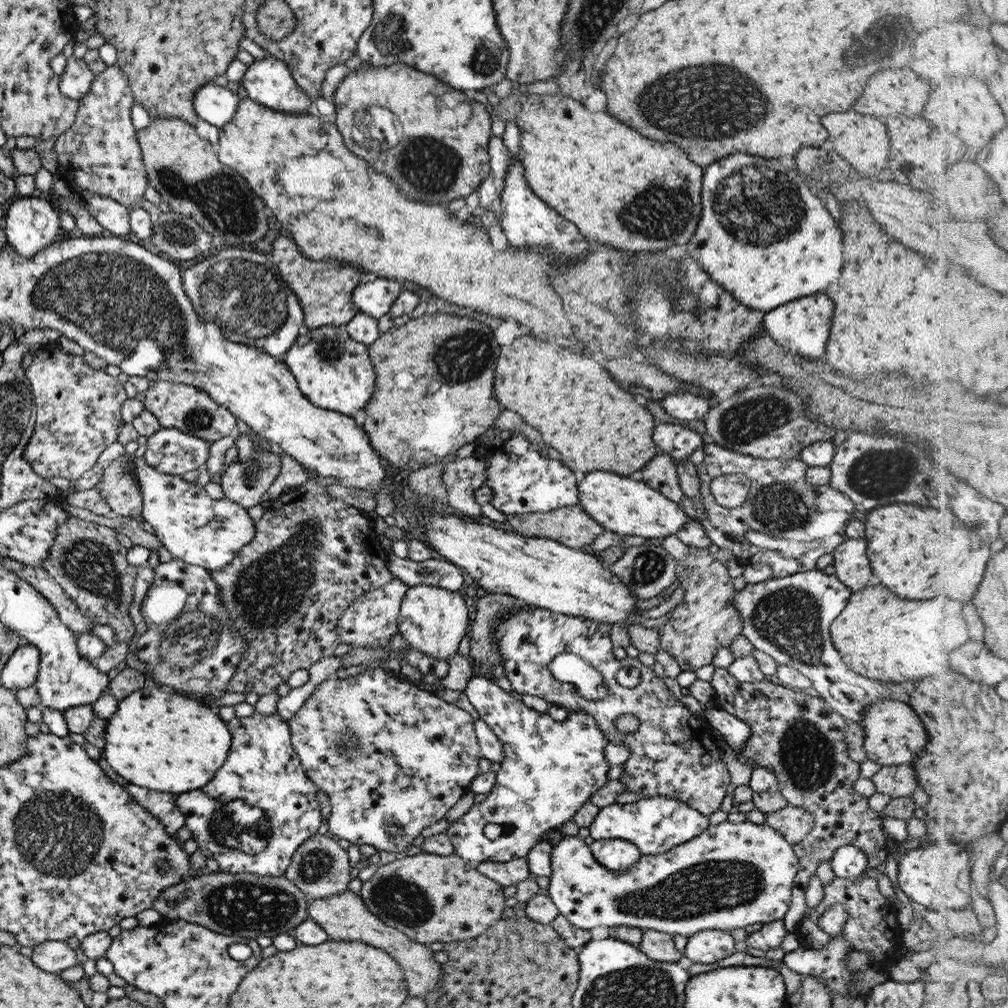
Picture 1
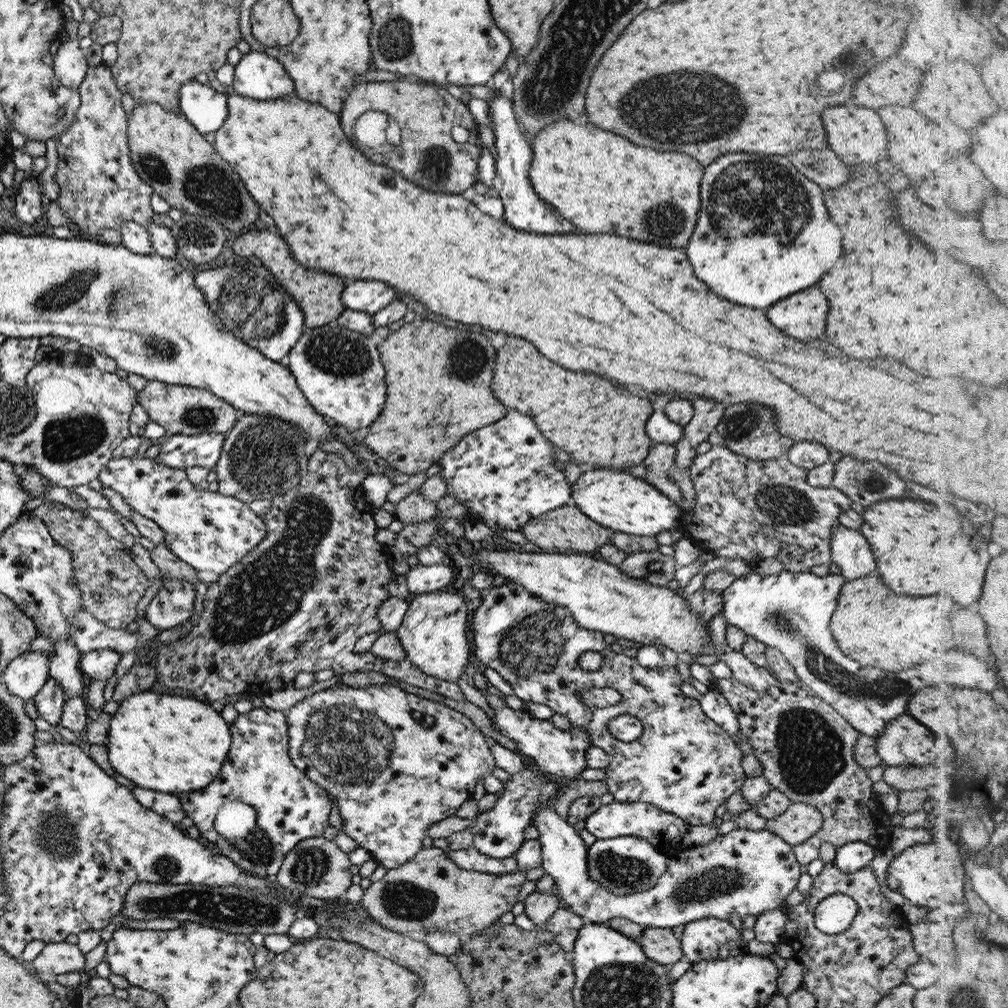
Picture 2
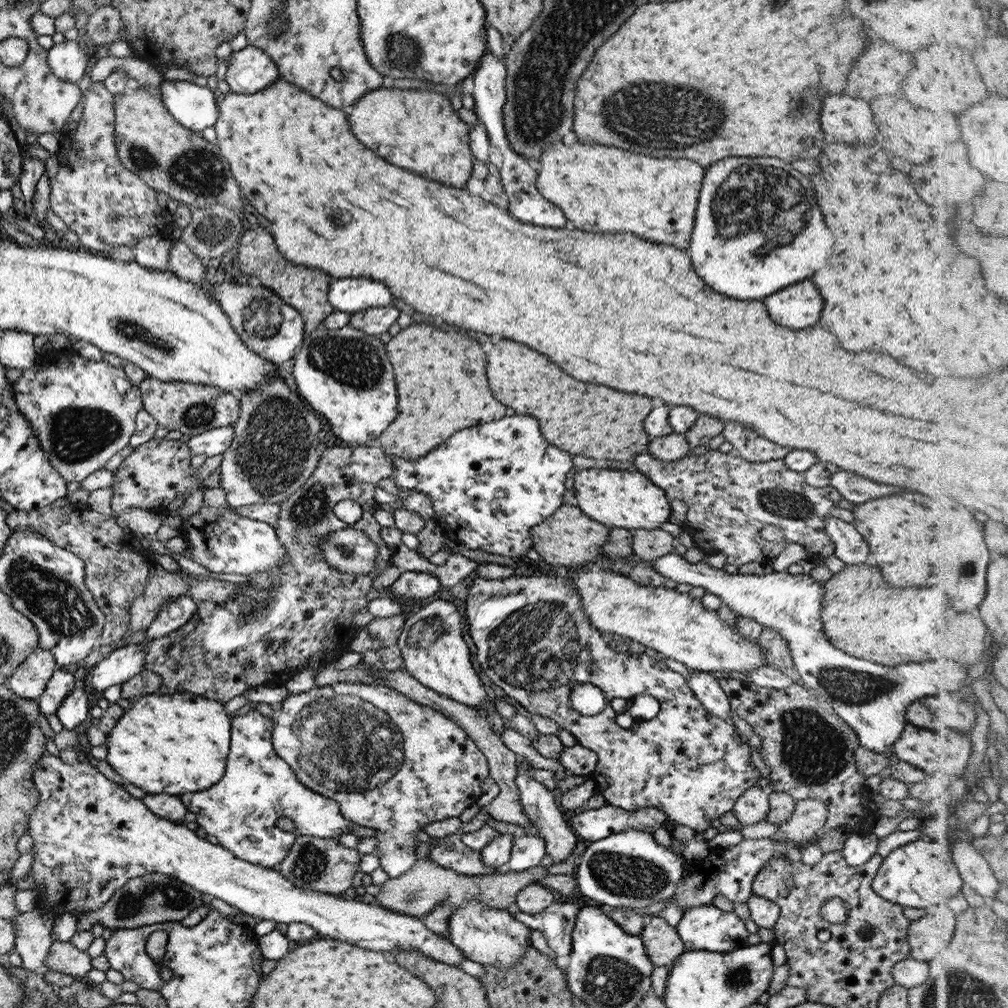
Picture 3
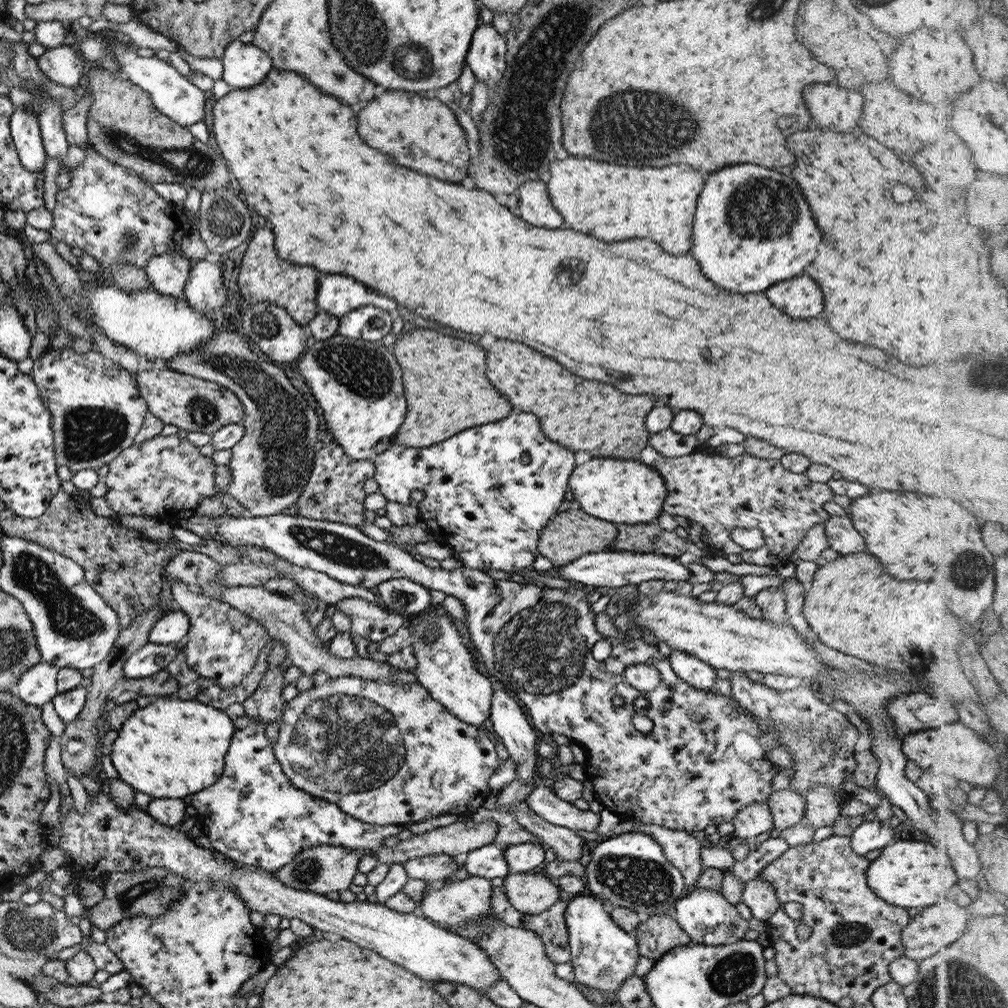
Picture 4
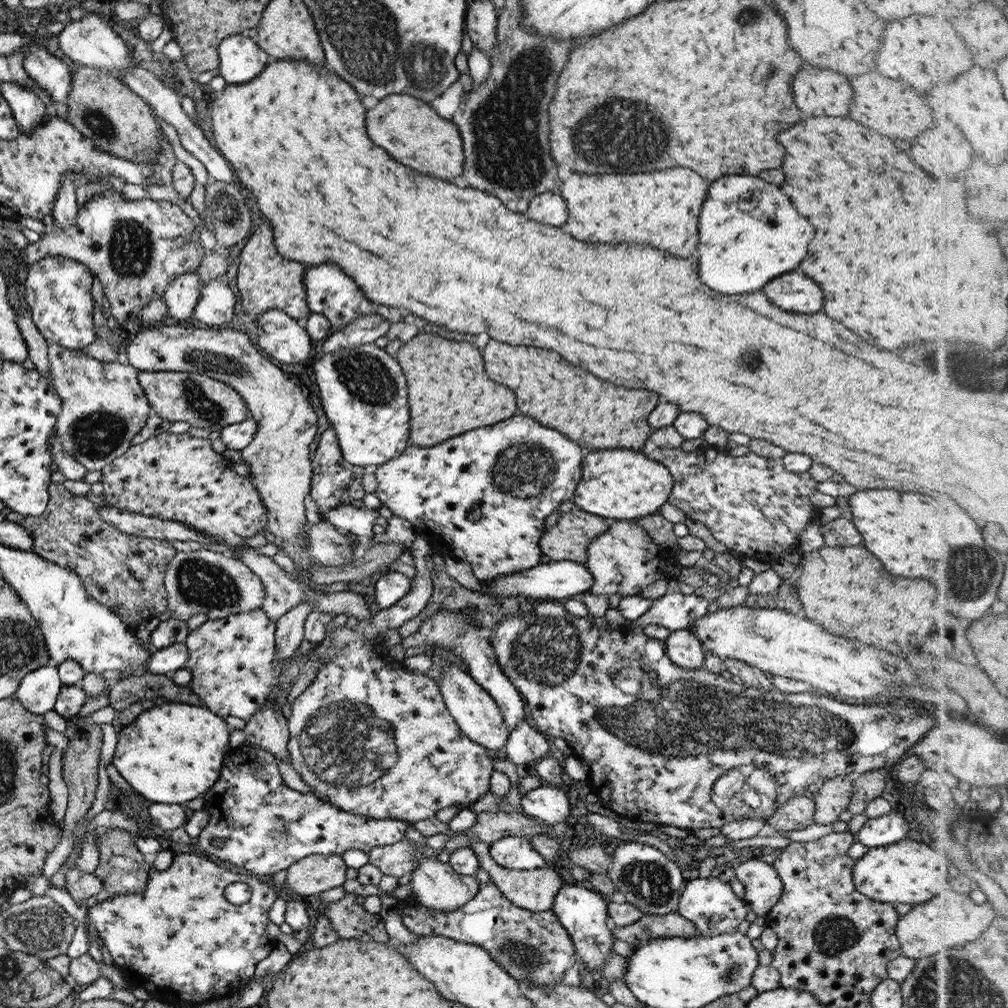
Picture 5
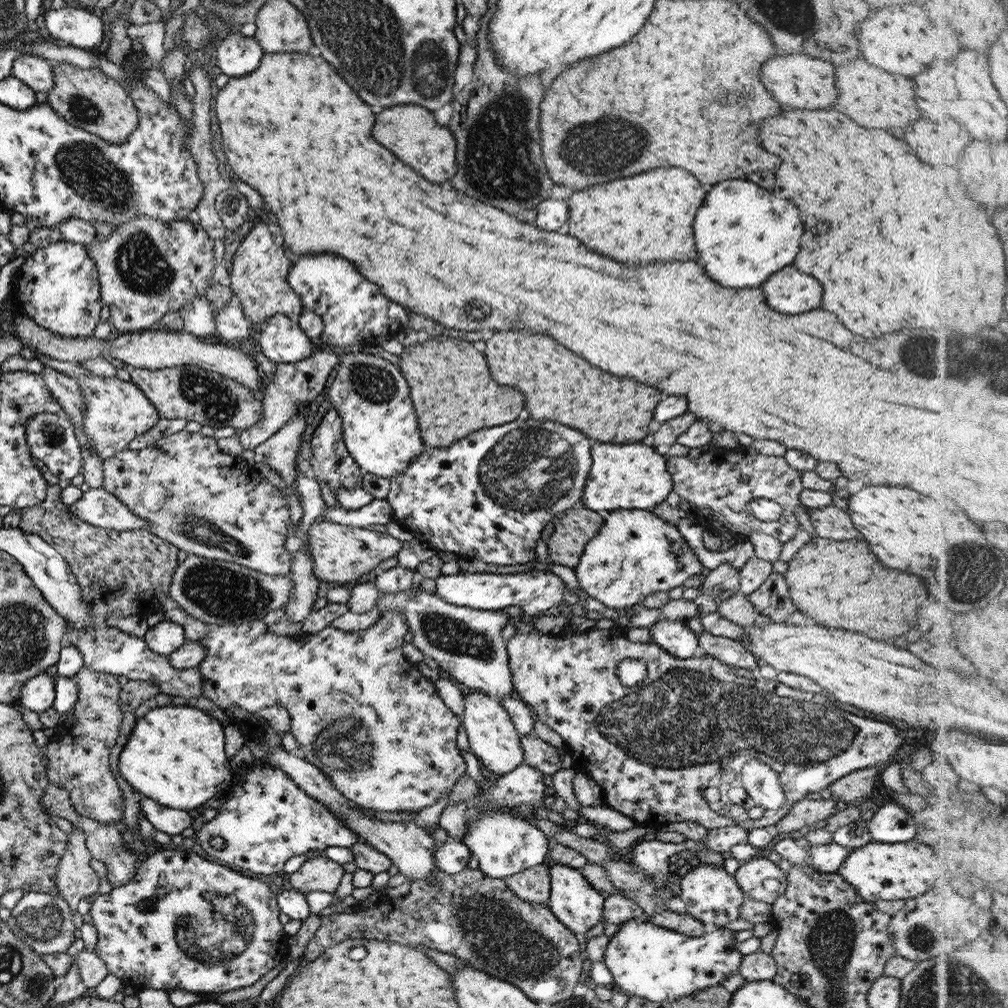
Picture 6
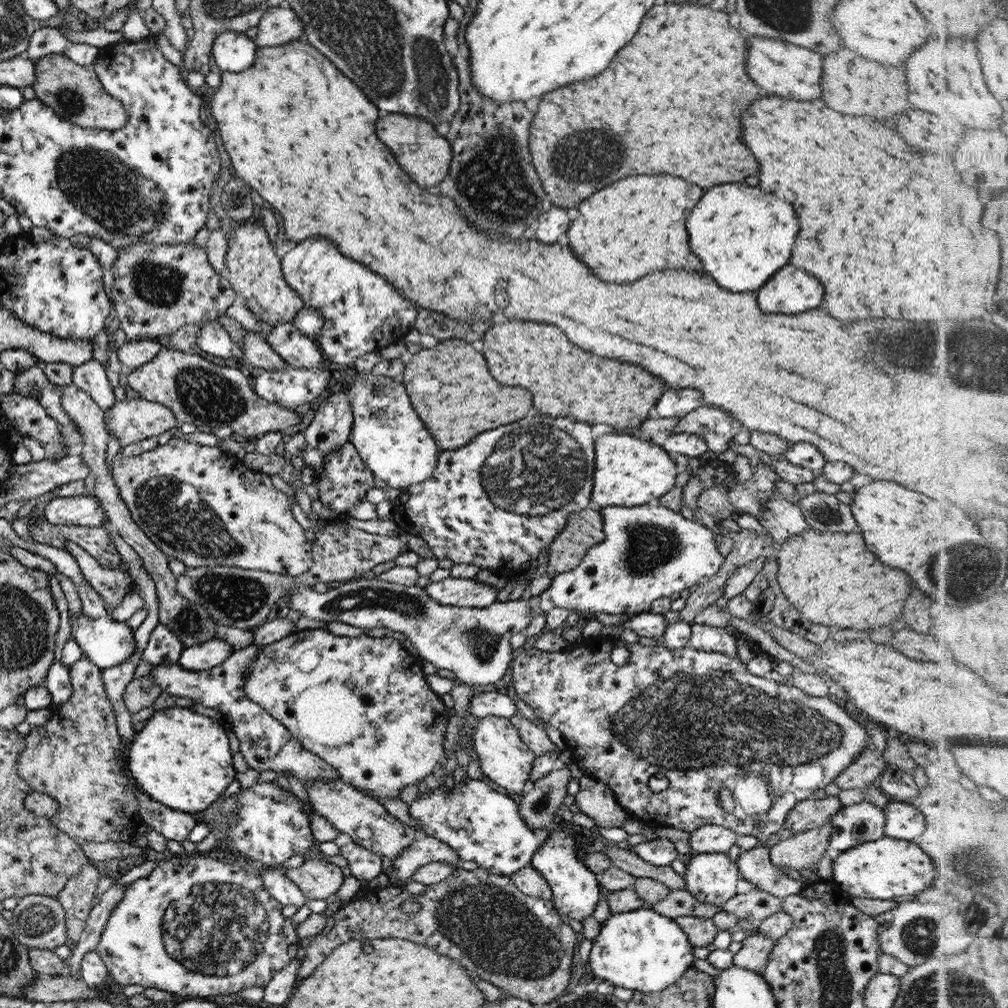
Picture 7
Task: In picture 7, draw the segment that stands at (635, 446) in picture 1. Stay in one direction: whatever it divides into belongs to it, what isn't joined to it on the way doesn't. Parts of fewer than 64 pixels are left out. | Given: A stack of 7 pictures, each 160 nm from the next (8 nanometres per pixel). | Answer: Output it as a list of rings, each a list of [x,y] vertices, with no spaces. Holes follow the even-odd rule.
[[[507,320],[495,324],[485,332],[483,350],[481,350],[489,374],[499,384],[513,384],[525,388],[533,396],[533,406],[547,416],[571,416],[575,420],[585,420],[591,424],[607,424],[617,430],[617,433],[637,435],[640,424],[651,415],[652,406],[660,398],[663,382],[657,376],[641,370],[635,364],[625,364],[619,360],[599,358],[591,352],[585,352],[571,344],[565,334],[551,326],[539,322],[523,322],[523,320]]]

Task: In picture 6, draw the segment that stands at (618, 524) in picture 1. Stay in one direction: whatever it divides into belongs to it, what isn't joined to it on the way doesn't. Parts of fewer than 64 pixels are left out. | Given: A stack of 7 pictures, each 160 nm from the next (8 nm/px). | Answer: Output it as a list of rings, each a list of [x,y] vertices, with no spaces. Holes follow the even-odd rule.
[[[640,441],[619,444],[595,442],[590,454],[592,463],[580,502],[596,513],[605,515],[619,509],[653,510],[673,488],[671,475],[666,469],[666,458]]]

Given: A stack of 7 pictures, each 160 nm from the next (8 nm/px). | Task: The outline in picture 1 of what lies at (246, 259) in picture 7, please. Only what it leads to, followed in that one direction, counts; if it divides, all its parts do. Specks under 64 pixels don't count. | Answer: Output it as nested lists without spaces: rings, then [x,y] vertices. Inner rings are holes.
[[[277,238],[271,244],[271,256],[269,258],[287,288],[296,296],[303,313],[302,322],[308,329],[344,325],[358,311],[350,299],[351,291],[363,273],[357,267],[353,267],[349,263],[333,261],[333,259],[325,259],[323,262],[305,259],[299,253],[297,246],[287,238]]]

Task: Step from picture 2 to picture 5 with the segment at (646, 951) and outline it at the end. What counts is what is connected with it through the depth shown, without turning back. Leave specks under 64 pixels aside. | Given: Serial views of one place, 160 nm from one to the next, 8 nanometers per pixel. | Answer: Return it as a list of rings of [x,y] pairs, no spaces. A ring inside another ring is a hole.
[[[676,912],[664,915],[642,915],[627,926],[611,926],[615,939],[623,940],[633,946],[659,937],[693,937],[697,932],[693,923]]]

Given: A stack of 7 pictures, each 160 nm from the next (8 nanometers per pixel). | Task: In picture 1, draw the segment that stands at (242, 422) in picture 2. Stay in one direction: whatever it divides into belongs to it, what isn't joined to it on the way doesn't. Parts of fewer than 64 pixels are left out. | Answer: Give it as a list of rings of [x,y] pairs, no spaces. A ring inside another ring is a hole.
[[[237,433],[234,445],[237,448],[236,459],[225,467],[219,484],[226,499],[236,502],[247,510],[249,507],[258,504],[259,498],[263,496],[263,493],[278,475],[281,464],[278,453],[281,450],[276,450],[275,447],[267,445],[254,433],[249,436]]]

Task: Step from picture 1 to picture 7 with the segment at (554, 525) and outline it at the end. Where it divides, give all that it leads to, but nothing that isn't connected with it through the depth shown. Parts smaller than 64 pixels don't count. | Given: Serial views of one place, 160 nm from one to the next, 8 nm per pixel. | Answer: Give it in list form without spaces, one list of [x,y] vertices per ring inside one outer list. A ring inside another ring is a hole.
[[[585,508],[569,513],[565,526],[548,546],[548,568],[555,573],[575,568],[587,550],[603,537],[602,516],[598,511]]]

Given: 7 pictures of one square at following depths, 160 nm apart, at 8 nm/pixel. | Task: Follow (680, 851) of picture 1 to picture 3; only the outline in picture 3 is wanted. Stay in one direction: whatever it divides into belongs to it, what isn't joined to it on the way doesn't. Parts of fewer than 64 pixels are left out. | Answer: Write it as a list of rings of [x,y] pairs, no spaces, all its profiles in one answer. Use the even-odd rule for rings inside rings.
[[[525,757],[517,758],[516,761],[516,775],[513,781],[517,785],[519,791],[519,802],[521,803],[523,812],[529,817],[529,820],[538,828],[538,836],[544,841],[546,855],[553,861],[552,864],[565,860],[571,856],[571,852],[580,840],[568,826],[568,823],[563,821],[561,812],[555,805],[553,799],[553,792],[549,792],[541,783],[538,783],[528,773],[530,770],[529,761]],[[775,837],[760,838],[759,840],[742,839],[737,845],[726,849],[713,847],[708,851],[705,858],[701,860],[690,859],[690,862],[685,862],[685,874],[680,878],[673,897],[641,908],[638,912],[648,919],[655,915],[659,916],[660,912],[669,904],[673,904],[674,907],[683,912],[686,908],[697,905],[711,905],[711,900],[716,895],[726,897],[731,902],[746,903],[753,894],[751,883],[758,870],[769,859],[782,859],[783,857],[785,857],[785,847],[775,843]]]

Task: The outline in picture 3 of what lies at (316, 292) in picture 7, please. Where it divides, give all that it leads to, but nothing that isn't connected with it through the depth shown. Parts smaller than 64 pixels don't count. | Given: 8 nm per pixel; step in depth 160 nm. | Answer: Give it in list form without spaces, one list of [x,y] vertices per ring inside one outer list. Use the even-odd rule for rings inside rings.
[[[331,278],[326,297],[333,310],[349,313],[369,307],[391,306],[395,299],[382,282],[350,278]]]

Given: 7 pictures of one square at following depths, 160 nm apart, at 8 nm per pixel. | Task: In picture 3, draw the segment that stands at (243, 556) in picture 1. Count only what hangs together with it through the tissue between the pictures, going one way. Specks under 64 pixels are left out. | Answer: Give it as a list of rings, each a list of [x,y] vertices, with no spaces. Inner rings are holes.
[[[340,443],[335,444],[331,447],[327,446],[326,449],[318,456],[316,467],[313,469],[313,472],[309,475],[307,480],[303,481],[303,484],[295,491],[292,492],[283,502],[279,504],[279,514],[277,517],[277,529],[276,532],[277,538],[281,541],[281,544],[284,546],[286,550],[286,560],[284,560],[284,564],[280,566],[275,566],[274,568],[270,568],[268,572],[258,572],[257,574],[245,574],[251,577],[251,581],[247,583],[247,585],[239,585],[240,590],[234,594],[234,596],[230,596],[225,603],[221,603],[221,605],[215,605],[215,603],[211,602],[197,602],[196,613],[193,614],[193,617],[185,624],[183,627],[179,627],[177,631],[173,631],[173,633],[169,633],[169,635],[165,635],[165,637],[161,637],[159,639],[147,639],[143,640],[143,650],[144,651],[144,661],[143,668],[144,670],[149,670],[154,672],[155,675],[161,678],[161,686],[158,686],[157,693],[159,695],[171,695],[177,692],[181,693],[191,693],[197,696],[202,696],[207,700],[214,700],[219,704],[225,704],[227,700],[231,700],[233,696],[239,696],[242,692],[249,690],[250,688],[254,688],[259,685],[265,686],[281,686],[287,683],[287,680],[290,680],[291,673],[297,672],[302,667],[307,666],[309,663],[307,661],[308,658],[311,658],[313,655],[317,655],[320,652],[330,652],[337,651],[338,657],[331,658],[331,663],[336,660],[336,658],[340,658],[341,654],[345,652],[345,648],[350,645],[351,642],[351,634],[356,634],[359,628],[355,627],[354,624],[351,623],[351,620],[355,613],[360,612],[361,610],[367,611],[368,603],[365,599],[365,594],[370,591],[371,588],[371,580],[377,576],[381,570],[385,569],[389,566],[389,560],[392,556],[392,550],[386,548],[386,545],[381,540],[380,537],[380,526],[375,522],[373,513],[377,510],[376,502],[374,499],[374,488],[376,487],[376,482],[381,480],[381,478],[390,477],[393,474],[393,465],[390,463],[390,460],[386,459],[385,454],[383,454],[381,448],[379,446],[372,447],[361,447],[361,446],[352,446],[352,445],[342,445]],[[339,500],[354,500],[359,504],[362,508],[361,517],[355,523],[347,524],[340,519],[337,519],[331,508],[336,502]],[[347,527],[351,527],[352,529],[363,531],[369,539],[378,544],[378,554],[376,557],[376,570],[374,570],[371,574],[361,574],[361,576],[350,576],[350,574],[344,574],[344,572],[338,572],[338,570],[333,570],[332,566],[328,566],[322,561],[320,558],[320,554],[318,554],[318,547],[320,542],[324,539],[325,535],[328,535],[328,532],[338,531]]]

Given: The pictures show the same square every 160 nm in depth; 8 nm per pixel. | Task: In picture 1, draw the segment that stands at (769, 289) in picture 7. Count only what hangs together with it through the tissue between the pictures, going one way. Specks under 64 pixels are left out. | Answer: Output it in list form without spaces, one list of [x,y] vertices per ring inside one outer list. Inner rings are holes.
[[[813,294],[813,296],[798,298],[768,310],[763,315],[762,328],[786,352],[801,358],[817,360],[825,350],[831,312],[833,312],[831,300],[823,294]]]

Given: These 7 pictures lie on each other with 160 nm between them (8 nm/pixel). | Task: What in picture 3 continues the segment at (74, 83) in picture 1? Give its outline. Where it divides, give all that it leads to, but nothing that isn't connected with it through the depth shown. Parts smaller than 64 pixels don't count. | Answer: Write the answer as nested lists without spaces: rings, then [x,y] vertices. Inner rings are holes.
[[[63,40],[46,50],[46,63],[51,74],[65,82],[79,80],[90,62],[77,41]]]

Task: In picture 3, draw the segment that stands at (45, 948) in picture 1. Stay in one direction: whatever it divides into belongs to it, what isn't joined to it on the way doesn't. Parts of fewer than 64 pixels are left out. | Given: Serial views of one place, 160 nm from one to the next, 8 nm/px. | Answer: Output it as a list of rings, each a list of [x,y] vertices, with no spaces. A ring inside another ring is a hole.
[[[53,939],[41,971],[51,969],[85,979],[85,974],[92,968],[90,959],[86,951],[75,948],[69,941]]]

